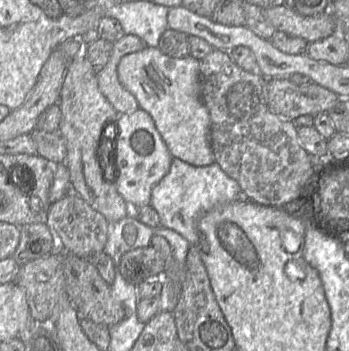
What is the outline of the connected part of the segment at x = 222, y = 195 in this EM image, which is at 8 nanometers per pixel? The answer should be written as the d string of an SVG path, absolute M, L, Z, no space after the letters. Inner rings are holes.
M172 158L168 173L152 188L150 206L157 212L162 227L180 234L190 246L197 246L200 218L215 207L240 198L243 196L238 183L230 178L218 164L196 167Z

